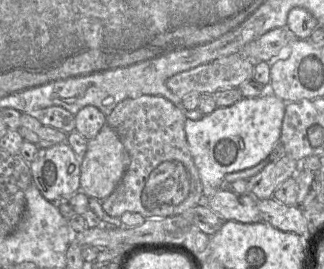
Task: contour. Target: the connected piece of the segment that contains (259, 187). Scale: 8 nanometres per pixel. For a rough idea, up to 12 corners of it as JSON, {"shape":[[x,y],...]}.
{"shape":[[285,155],[247,180],[256,200],[270,199],[299,162]]}

